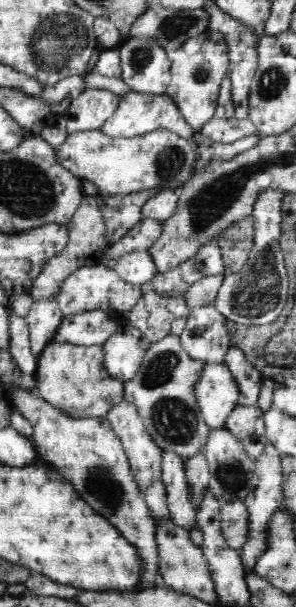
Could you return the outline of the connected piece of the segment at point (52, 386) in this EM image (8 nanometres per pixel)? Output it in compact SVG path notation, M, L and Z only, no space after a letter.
M53 339L39 355L33 374L38 394L71 419L106 418L123 399L123 382L108 374L104 349Z

